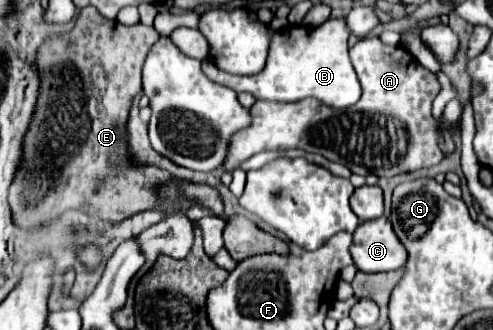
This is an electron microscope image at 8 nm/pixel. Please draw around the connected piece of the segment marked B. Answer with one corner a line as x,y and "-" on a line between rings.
331,18
317,28
309,26
289,26
285,30
271,32
269,56
265,68
255,76
235,76
227,74
209,60
203,60
203,72
215,84
233,88
235,92
251,92
257,100
275,102
297,102
303,98
317,98
333,108
347,108
361,98
361,86
355,70
351,70
349,60
349,40
351,32
345,18

